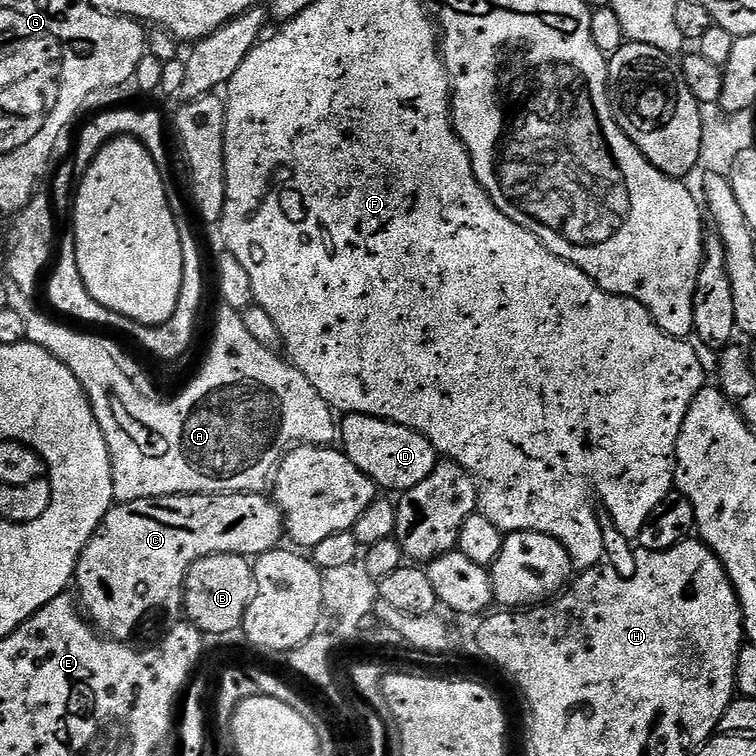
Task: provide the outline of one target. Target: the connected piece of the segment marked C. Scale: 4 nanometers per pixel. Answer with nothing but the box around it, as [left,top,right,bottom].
[74,494,286,641]

